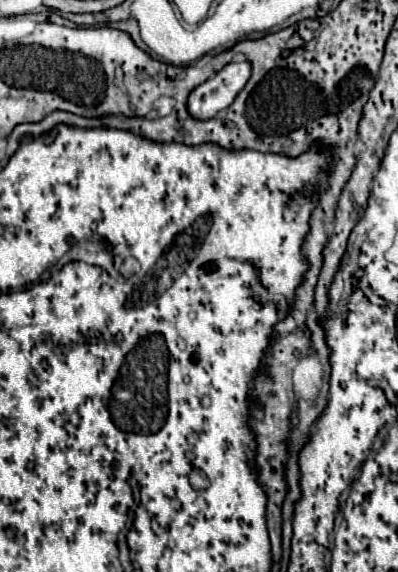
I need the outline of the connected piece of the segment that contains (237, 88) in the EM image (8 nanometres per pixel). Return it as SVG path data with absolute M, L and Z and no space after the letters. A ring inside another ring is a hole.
M239 61L239 63L227 63L215 77L207 81L189 97L189 113L195 119L211 119L229 103L245 87L251 77L251 63Z

